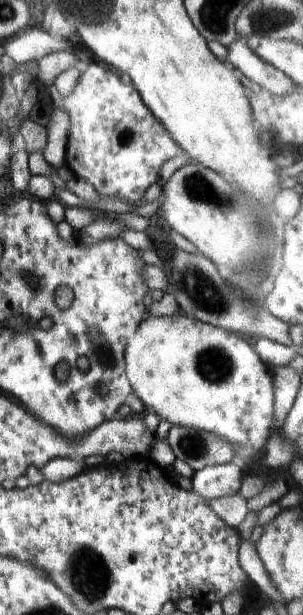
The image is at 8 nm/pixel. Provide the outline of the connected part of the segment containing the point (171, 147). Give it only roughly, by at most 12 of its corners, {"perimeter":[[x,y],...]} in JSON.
{"perimeter":[[92,62],[51,108],[66,164],[101,198],[141,203],[177,140],[137,88]]}

